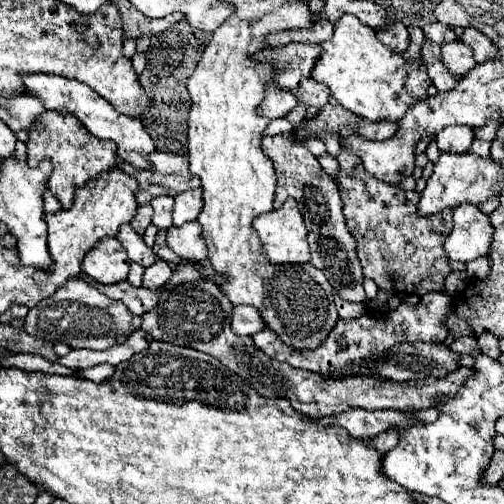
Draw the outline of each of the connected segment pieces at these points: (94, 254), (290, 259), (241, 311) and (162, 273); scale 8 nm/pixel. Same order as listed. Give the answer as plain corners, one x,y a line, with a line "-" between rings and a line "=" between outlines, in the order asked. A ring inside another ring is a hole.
116,239
98,241
82,261
82,271
92,277
96,283
112,285
128,277
128,255
=
288,199
280,209
270,211
252,221
266,257
272,263
308,263
310,251
302,213
294,199
=
238,305
232,313
232,329
238,335
254,335
264,329
262,319
258,317
258,311
250,305
=
156,261
154,265
146,267
146,271
144,271
144,283
142,285
144,287
162,287
170,279
170,275
172,275
170,265
164,263
164,261

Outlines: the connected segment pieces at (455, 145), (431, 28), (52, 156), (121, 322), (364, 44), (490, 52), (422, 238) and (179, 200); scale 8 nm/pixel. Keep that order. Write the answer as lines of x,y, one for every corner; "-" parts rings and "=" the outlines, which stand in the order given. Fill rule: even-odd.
448,125
436,135
440,151
450,151
450,153
462,153
470,149
472,139
474,139
474,129
468,125
=
440,22
426,24
422,29
427,39
438,45
457,40
451,27
=
44,111
38,117
38,129
30,131
28,141
28,165
38,165
40,161
52,161
54,173
50,175
50,191
58,197
64,209
70,209
74,201
74,191
78,185
86,185
88,179
92,179
96,173
114,167
116,163
116,145
112,141
102,141
70,113
58,113
58,111
=
76,277
66,281
66,285
60,287
54,297
48,297
46,301
40,301
36,307
32,307
24,319
24,329
28,335
42,337
50,343
66,343
72,349
88,347
100,351
110,347
110,339
130,333
132,317
134,315
126,311
126,305
110,301
102,291
96,291
86,281
=
342,15
338,19
338,23
334,25
332,39
326,41
322,45
322,49
324,51
322,51
316,67
312,69
312,79
318,83
326,83
330,87
330,93
336,97
336,101
344,109
352,111
354,115
358,115
362,119
368,119
372,123
378,123
378,121
394,121
396,123
404,117
404,113
406,113
406,109
410,109
410,105
428,99
426,89
432,85
432,81
428,77
422,57
410,61
404,57
404,53
394,53
388,45
378,41
374,29
362,25
358,21
358,17
354,17
354,15
=
474,27
464,29
462,41
472,47
476,63
486,63
486,61
498,59
498,47
494,45
492,39
488,39
486,35
482,35
478,29
474,29
=
346,145
340,147
340,153
336,159
340,163
340,169
334,181
340,189
340,197
344,203
346,225
356,239
356,253
364,267
364,277
372,279
378,285
378,289
392,293
396,297
406,297
406,295
422,297
430,291
444,291
444,281
452,271
444,251
444,239
450,235
450,229
452,229
452,209
444,209
442,213
422,217
418,215
418,207
416,207
420,199
418,191
404,191
400,189
400,185
390,185
390,183
378,181
376,177
370,177
360,157
352,153
=
190,189
174,197
174,225
194,221
202,211
202,189

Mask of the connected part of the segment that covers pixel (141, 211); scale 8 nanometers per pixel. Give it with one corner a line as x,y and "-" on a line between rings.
140,205
136,217
130,221
130,225
134,227
136,233
142,235
144,229
146,229
150,223
152,223
152,207
150,207
150,205

